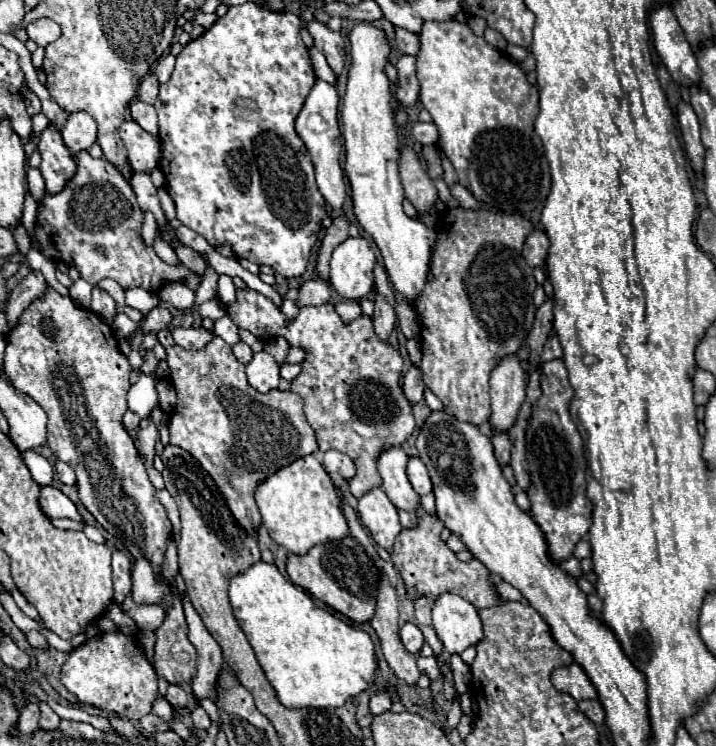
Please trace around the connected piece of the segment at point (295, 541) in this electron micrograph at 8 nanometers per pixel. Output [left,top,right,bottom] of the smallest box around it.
[255,454,349,554]

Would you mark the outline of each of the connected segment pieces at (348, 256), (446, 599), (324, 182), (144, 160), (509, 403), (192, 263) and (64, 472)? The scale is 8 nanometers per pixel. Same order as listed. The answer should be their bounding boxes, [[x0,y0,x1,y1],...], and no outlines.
[[329,236,375,300],[431,592,483,654],[295,78,347,212],[121,120,161,174],[491,356,527,432],[172,241,206,274],[55,462,75,486]]

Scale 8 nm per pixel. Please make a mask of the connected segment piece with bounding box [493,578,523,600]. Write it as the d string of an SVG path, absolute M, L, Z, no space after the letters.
M493 578L493 584L495 584L495 590L499 588L499 590L497 590L499 598L503 598L503 600L523 600L521 592L519 592L517 588L513 588L511 584L507 584L507 582L499 580L499 578Z

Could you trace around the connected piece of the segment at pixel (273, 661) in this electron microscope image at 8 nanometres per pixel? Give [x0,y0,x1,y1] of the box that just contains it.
[229,562,377,708]

